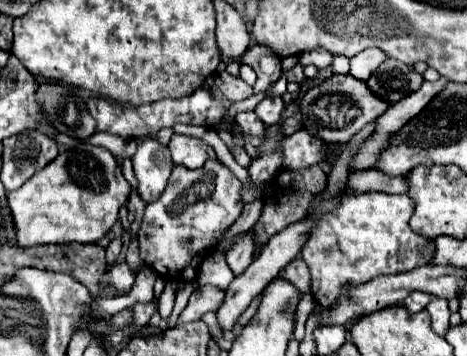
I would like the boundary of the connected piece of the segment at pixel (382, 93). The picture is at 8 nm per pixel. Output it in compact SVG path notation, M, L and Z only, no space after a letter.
M387 58L367 80L369 90L389 104L399 102L403 96L409 96L421 84L423 76L395 58Z

